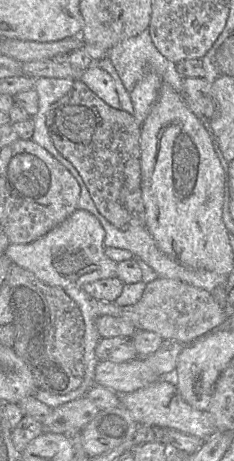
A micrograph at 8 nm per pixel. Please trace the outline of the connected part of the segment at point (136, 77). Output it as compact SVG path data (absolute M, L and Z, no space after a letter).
M149 29L127 38L107 52L124 87L130 93L136 84L150 73L159 76L161 84L183 93L183 79L176 70L176 63L166 59L154 46Z

